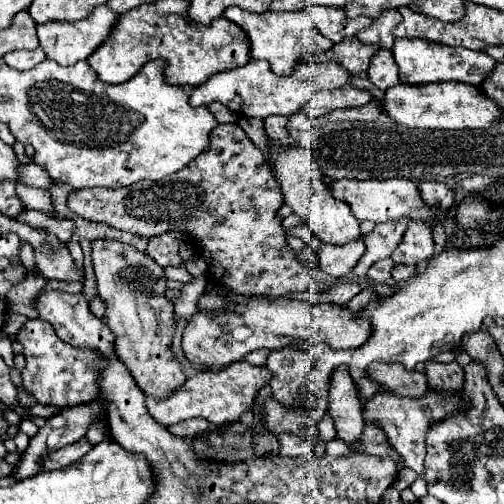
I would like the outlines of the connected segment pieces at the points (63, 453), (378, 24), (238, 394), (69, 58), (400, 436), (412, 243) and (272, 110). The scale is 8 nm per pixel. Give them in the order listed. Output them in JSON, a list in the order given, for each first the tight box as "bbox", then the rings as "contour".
[{"bbox":[51,438,93,468],"contour":[[[81,438],[81,440],[77,440],[75,444],[69,444],[69,446],[65,446],[65,448],[59,448],[57,452],[53,452],[53,454],[51,454],[51,460],[57,462],[57,464],[63,468],[63,466],[73,464],[75,460],[83,458],[91,448],[93,448],[93,444],[91,444],[87,438]]]},{"bbox":[357,10,401,50],"contour":[[[397,10],[393,12],[385,12],[385,16],[379,16],[371,28],[365,28],[357,34],[357,38],[363,42],[363,44],[375,44],[379,48],[387,48],[391,50],[393,48],[393,28],[401,22],[401,14]]]},{"bbox":[147,360,273,426],"contour":[[[241,360],[219,372],[211,372],[211,370],[197,372],[195,376],[187,378],[183,388],[179,388],[177,392],[173,392],[173,396],[169,396],[165,400],[147,398],[147,410],[157,422],[161,422],[165,426],[183,422],[187,418],[197,418],[197,416],[209,420],[215,426],[221,426],[225,422],[239,420],[239,416],[243,412],[251,410],[257,392],[267,382],[271,382],[271,378],[273,378],[273,374],[265,366],[251,366],[245,360]]]},{"bbox":[37,6,119,66],"contour":[[[105,6],[105,8],[97,8],[97,12],[89,16],[89,20],[79,20],[77,24],[53,24],[53,22],[39,24],[37,36],[47,58],[55,60],[61,66],[69,66],[69,64],[75,64],[77,60],[87,60],[111,36],[113,26],[117,24],[117,18],[119,16]]]},{"bbox":[363,388,469,498],"contour":[[[429,388],[425,396],[421,398],[405,398],[389,390],[377,392],[373,398],[369,398],[363,406],[363,420],[365,424],[377,424],[385,436],[387,442],[391,444],[393,450],[397,450],[403,456],[403,462],[407,468],[417,472],[417,480],[411,484],[411,490],[417,498],[427,494],[427,486],[423,480],[423,460],[425,460],[425,434],[431,430],[433,424],[445,420],[451,414],[463,414],[469,408],[469,404],[463,400],[461,392],[443,392],[443,390],[433,390]]]},{"bbox":[393,222,433,266],"contour":[[[411,222],[403,234],[401,244],[393,252],[393,262],[395,264],[409,264],[409,266],[419,266],[433,258],[433,236],[431,236],[431,226],[427,222]]]},{"bbox":[189,60,351,118],"contour":[[[251,60],[249,64],[219,72],[211,76],[205,84],[197,86],[189,98],[189,104],[193,106],[209,106],[211,102],[221,102],[231,112],[247,118],[267,118],[269,114],[285,114],[291,116],[297,110],[301,110],[301,104],[309,100],[309,96],[317,90],[335,90],[349,84],[351,74],[341,68],[341,64],[311,64],[301,62],[293,68],[291,76],[277,76],[271,72],[269,64],[265,60]]]}]

